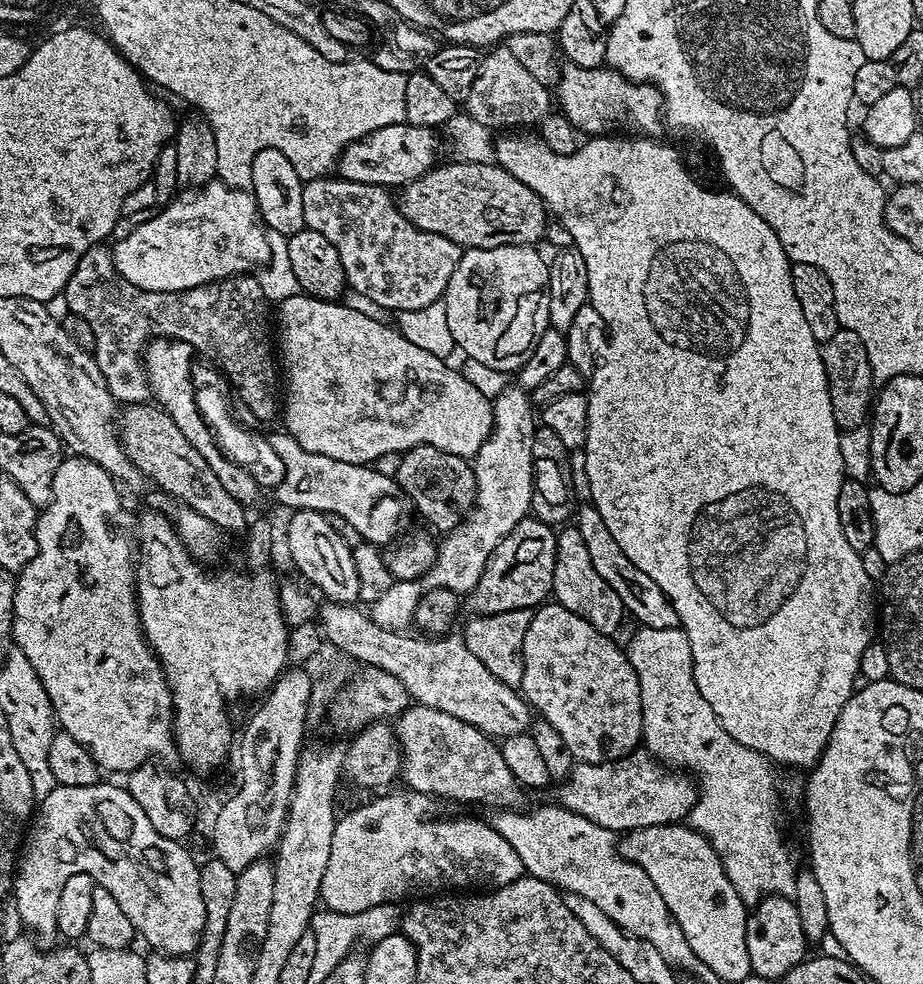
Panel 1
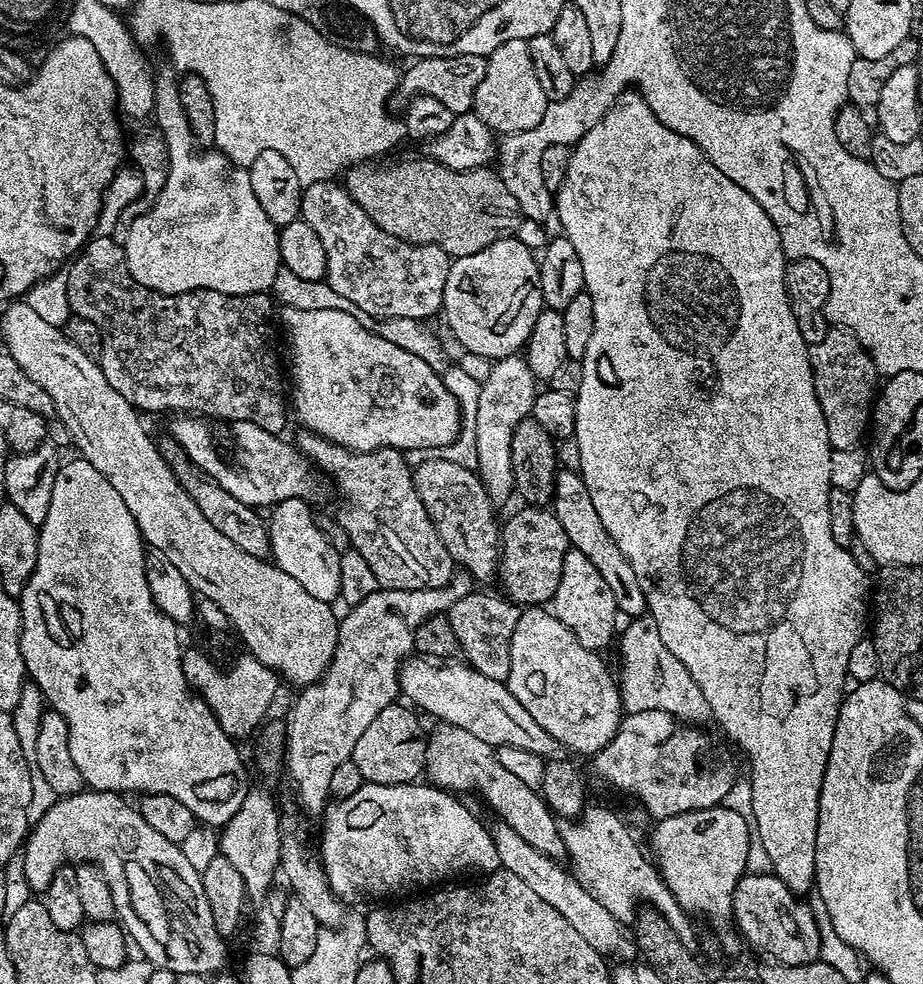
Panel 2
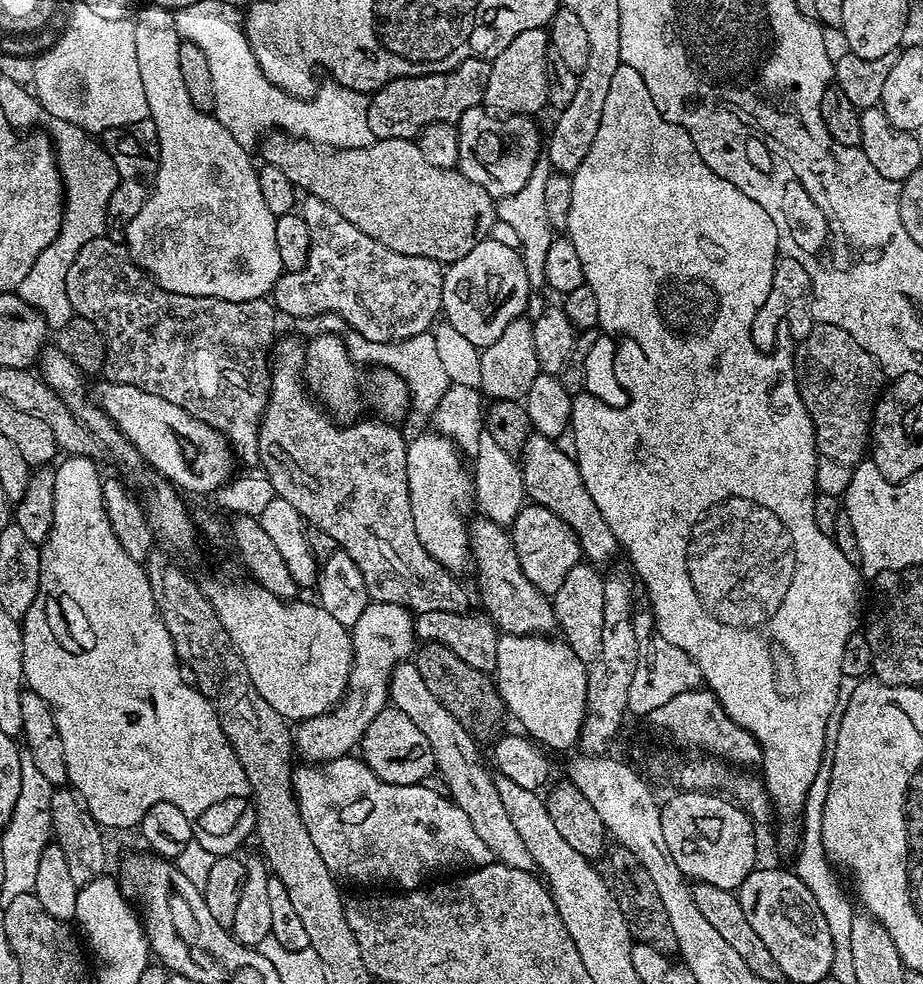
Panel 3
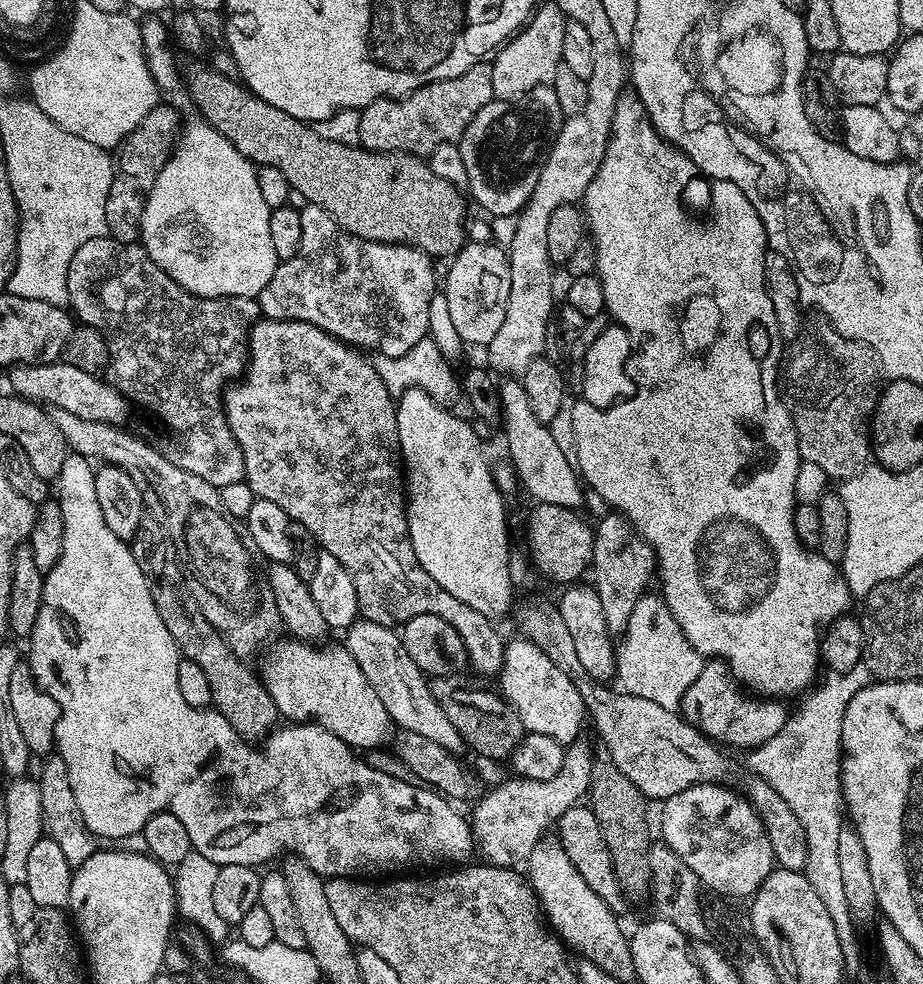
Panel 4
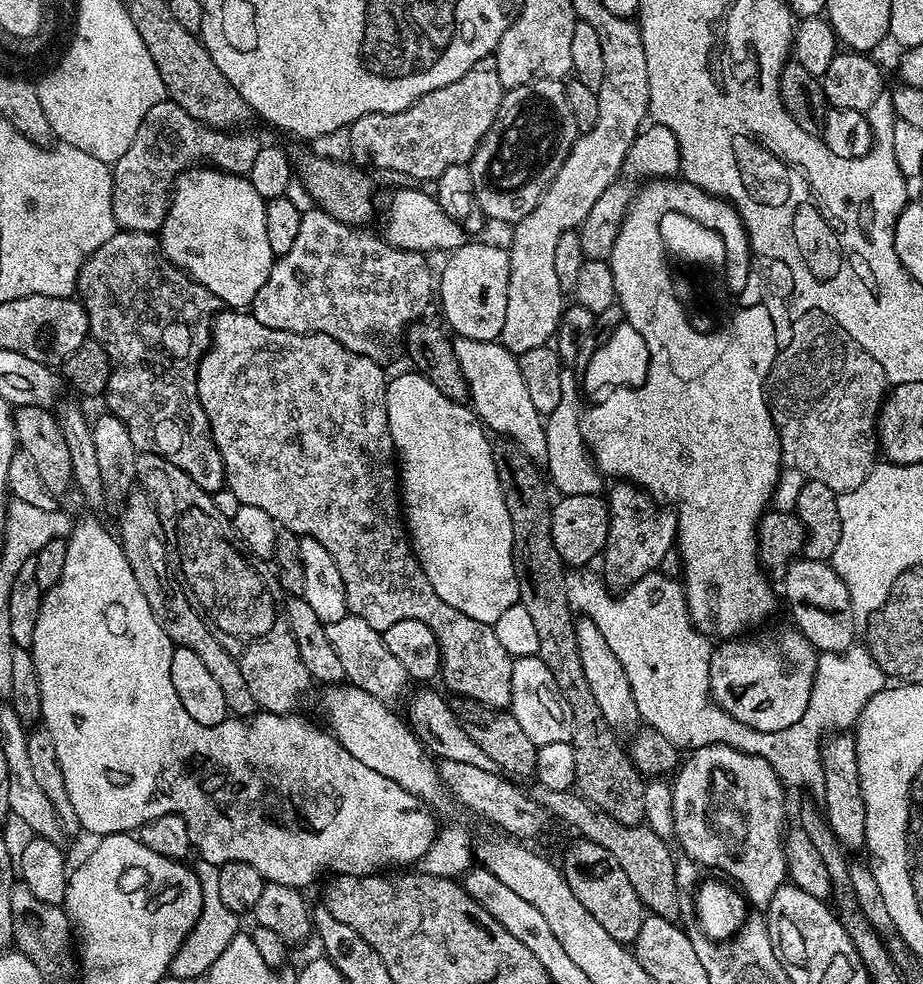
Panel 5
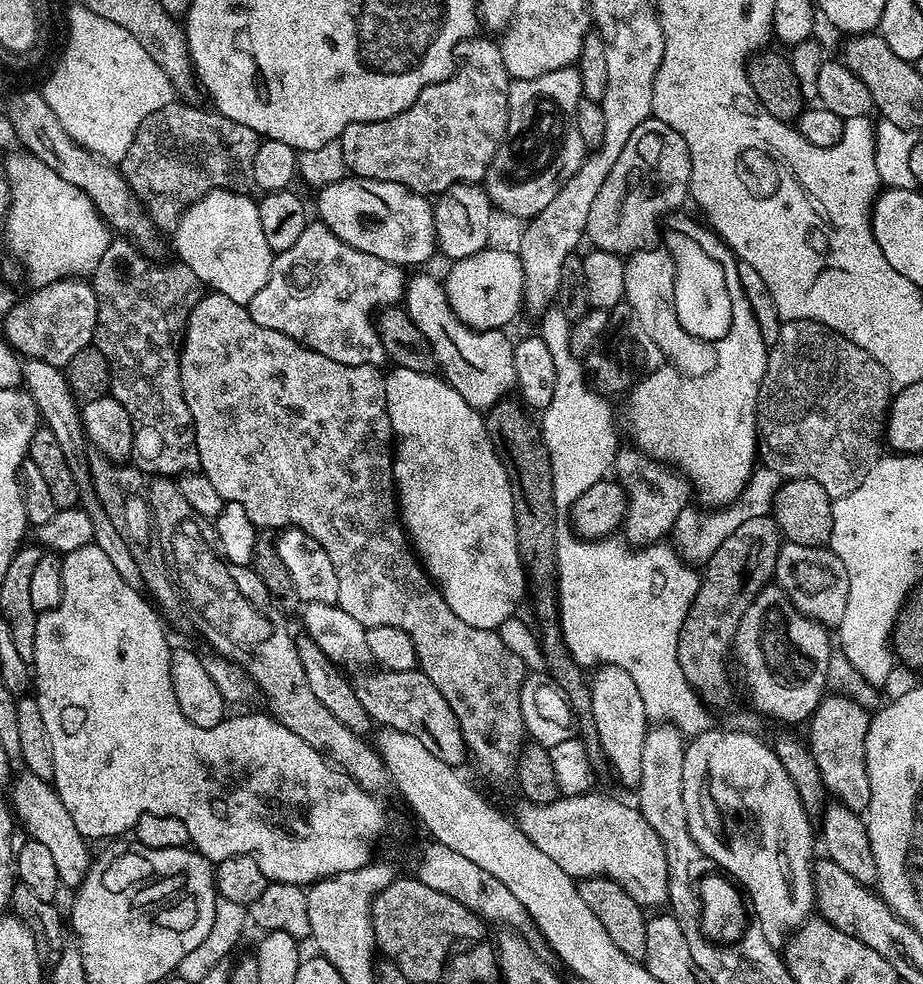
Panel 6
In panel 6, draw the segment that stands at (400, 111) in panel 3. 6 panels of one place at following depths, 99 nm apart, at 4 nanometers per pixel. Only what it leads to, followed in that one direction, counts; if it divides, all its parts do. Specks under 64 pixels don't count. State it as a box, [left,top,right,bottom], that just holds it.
[339,39,510,198]

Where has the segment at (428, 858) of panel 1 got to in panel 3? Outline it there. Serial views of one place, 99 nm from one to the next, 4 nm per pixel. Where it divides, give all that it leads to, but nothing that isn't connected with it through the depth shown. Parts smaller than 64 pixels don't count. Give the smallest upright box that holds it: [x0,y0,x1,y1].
[292,754,493,890]

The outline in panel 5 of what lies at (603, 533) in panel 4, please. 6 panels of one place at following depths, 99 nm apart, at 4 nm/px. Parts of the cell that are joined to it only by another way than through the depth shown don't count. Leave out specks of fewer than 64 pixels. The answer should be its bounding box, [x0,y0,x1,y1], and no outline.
[602,482,676,590]

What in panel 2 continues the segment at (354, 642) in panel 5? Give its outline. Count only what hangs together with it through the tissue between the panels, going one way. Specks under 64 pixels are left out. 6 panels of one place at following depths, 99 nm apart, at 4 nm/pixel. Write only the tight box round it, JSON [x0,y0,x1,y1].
[490,822,637,962]

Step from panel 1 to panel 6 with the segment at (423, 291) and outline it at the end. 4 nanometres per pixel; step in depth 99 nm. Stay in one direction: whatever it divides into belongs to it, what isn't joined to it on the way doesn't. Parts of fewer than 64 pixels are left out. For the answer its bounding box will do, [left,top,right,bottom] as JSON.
[246,222,406,366]

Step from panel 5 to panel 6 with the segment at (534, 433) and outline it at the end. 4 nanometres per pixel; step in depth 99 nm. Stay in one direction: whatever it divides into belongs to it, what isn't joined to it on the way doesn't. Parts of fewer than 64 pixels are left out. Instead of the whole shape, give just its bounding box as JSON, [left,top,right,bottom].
[402,276,515,410]

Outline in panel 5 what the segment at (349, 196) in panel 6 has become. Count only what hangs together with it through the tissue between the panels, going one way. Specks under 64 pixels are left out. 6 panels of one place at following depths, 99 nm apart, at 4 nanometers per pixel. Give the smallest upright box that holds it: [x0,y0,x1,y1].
[382,186,466,254]

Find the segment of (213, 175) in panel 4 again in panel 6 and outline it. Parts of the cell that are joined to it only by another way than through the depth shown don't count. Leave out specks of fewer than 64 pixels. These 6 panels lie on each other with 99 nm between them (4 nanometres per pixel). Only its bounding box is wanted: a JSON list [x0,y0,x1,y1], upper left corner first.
[174,188,274,305]

